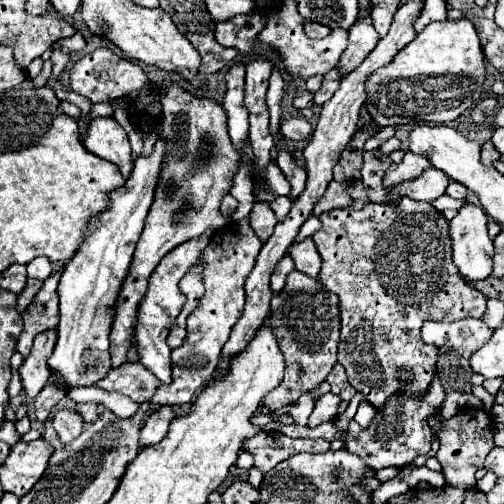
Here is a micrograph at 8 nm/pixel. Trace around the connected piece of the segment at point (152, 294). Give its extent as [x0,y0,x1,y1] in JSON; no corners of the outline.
[134,231,212,383]

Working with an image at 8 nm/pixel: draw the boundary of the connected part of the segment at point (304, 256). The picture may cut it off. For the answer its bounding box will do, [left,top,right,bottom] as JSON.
[288,237,320,279]

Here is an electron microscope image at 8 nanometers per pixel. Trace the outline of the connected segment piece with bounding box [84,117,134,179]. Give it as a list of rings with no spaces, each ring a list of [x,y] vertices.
[[[96,117],[92,121],[92,127],[88,129],[88,139],[84,141],[84,147],[90,153],[118,165],[124,179],[130,177],[134,167],[132,149],[130,149],[126,131],[114,119]]]

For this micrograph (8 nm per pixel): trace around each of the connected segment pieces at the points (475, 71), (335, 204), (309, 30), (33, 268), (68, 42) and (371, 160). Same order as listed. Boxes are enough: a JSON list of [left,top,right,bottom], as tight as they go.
[[364,19,484,125],[314,183,354,215],[304,21,330,39],[26,257,52,281],[60,33,86,53],[362,149,392,203]]

